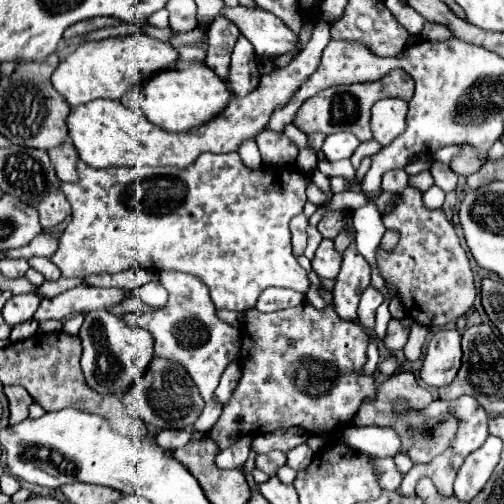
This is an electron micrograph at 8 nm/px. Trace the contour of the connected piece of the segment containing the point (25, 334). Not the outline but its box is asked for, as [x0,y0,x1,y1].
[9,319,38,343]

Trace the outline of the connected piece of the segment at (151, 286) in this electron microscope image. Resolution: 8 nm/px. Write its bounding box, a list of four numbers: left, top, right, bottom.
[136,280,168,308]

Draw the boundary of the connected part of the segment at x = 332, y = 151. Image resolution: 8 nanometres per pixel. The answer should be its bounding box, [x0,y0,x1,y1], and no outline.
[322,132,360,160]

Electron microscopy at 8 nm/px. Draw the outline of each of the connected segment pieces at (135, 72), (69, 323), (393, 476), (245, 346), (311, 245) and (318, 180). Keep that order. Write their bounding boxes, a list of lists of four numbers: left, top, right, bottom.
[[52,34,178,108],[62,314,84,336],[376,458,404,490],[210,302,376,450],[304,226,322,260],[309,168,334,208]]

